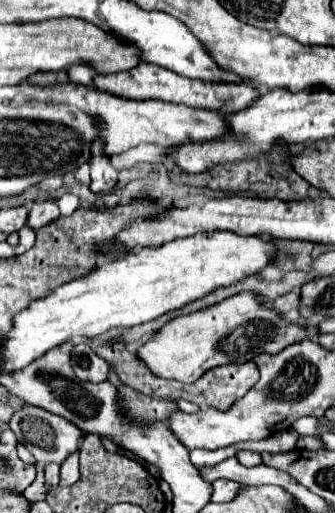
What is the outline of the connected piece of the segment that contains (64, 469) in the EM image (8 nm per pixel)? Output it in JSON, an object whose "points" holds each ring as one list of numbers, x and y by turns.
{"points":[[79,454,69,456,61,464,61,486,73,486,79,480]]}

